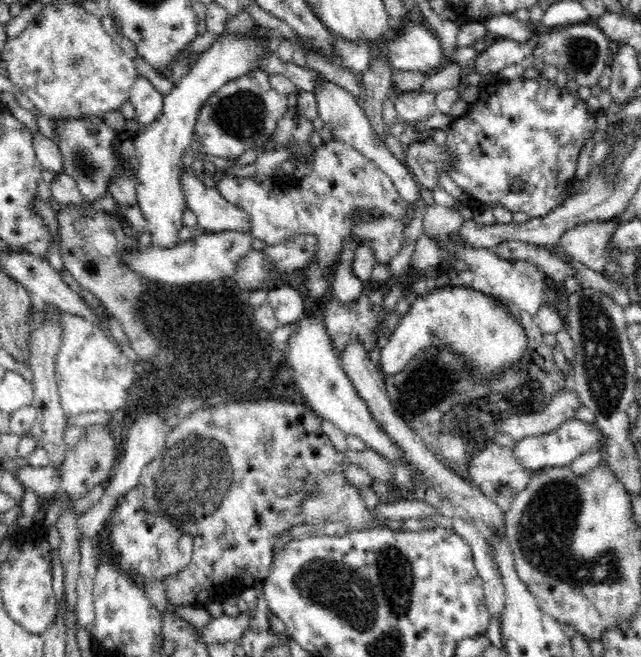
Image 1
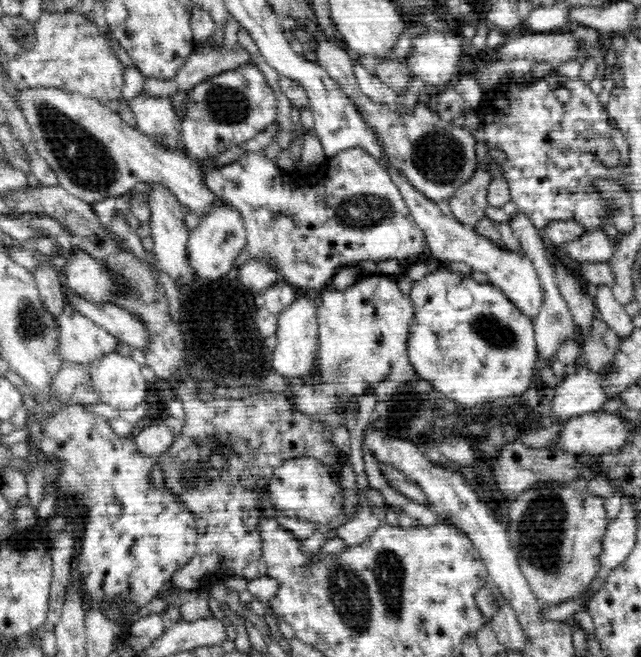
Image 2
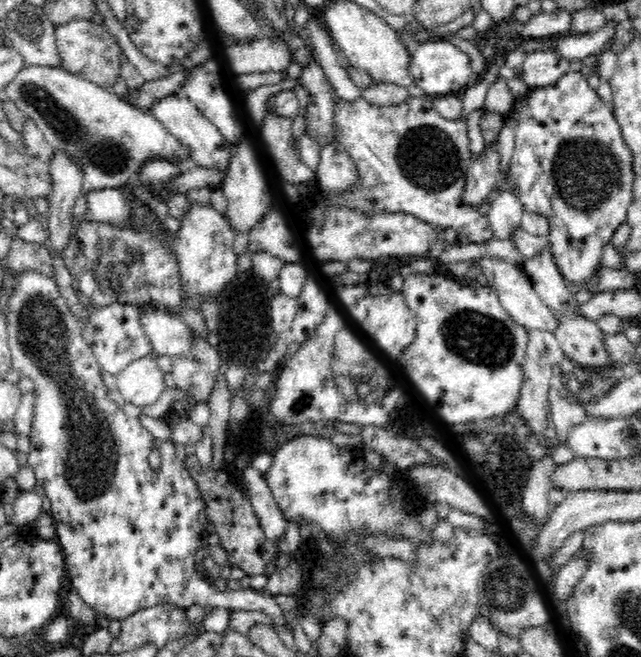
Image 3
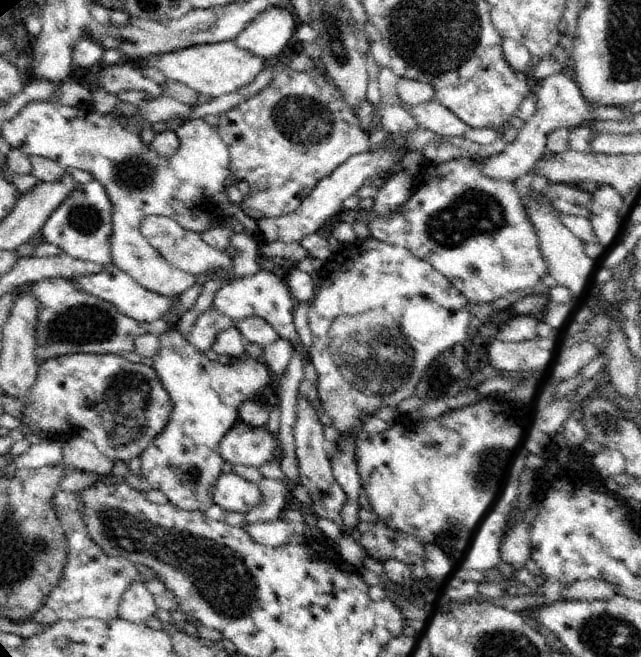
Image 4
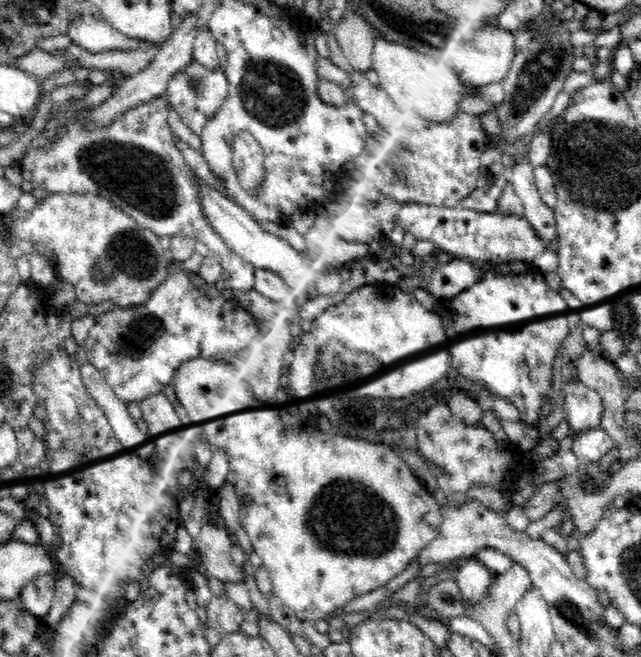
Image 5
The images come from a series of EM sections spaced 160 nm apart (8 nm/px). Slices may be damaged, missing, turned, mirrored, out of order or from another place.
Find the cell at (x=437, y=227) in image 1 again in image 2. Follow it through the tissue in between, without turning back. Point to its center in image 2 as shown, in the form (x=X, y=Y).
(x=469, y=204)

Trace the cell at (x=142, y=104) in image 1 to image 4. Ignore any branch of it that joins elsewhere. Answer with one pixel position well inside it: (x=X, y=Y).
(x=131, y=298)

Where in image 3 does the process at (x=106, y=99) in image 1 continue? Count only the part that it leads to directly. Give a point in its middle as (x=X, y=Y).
(x=86, y=50)

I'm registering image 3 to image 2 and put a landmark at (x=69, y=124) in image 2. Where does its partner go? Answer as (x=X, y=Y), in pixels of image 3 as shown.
(x=81, y=117)

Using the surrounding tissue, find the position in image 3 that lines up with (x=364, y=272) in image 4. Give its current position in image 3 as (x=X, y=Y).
(x=369, y=316)

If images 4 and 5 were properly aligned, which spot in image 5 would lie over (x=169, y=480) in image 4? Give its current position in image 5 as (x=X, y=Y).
(x=104, y=356)

